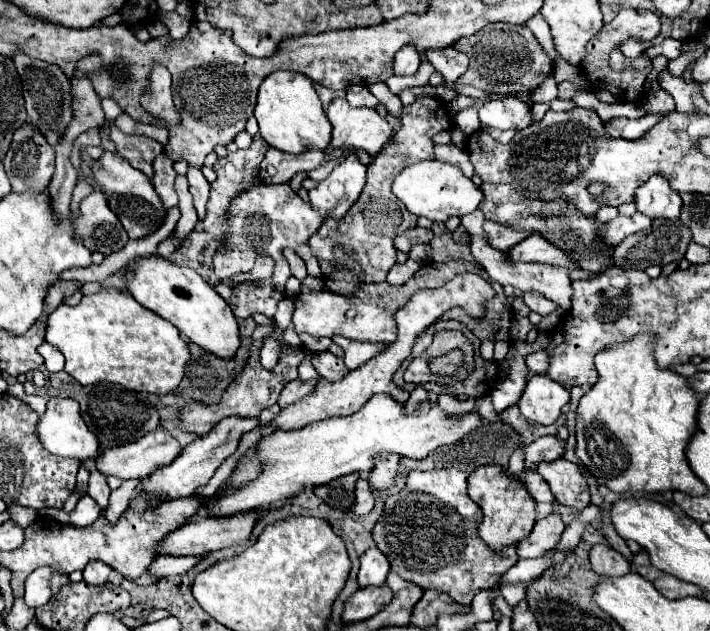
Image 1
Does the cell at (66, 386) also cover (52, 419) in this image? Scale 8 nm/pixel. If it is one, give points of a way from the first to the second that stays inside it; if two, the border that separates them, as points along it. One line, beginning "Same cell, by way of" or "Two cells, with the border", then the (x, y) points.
Two cells, with the border (48, 397), (77, 400), (80, 404), (81, 416), (85, 419), (91, 432), (98, 438), (99, 449), (97, 457)

